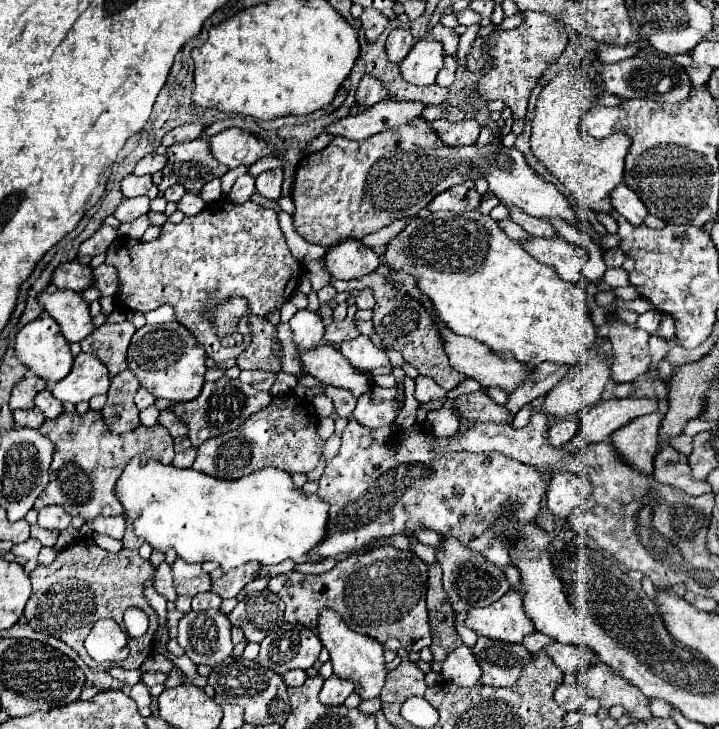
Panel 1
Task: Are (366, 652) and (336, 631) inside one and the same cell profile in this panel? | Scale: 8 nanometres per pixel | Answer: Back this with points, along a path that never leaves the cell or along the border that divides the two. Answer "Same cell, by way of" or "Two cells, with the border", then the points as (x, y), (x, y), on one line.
Same cell, by way of (352, 640)

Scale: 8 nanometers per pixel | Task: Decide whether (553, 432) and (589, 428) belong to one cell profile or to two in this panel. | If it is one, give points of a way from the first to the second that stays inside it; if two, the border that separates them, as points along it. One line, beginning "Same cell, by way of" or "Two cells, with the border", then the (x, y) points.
Two cells, with the border (560, 449), (561, 446), (564, 446), (566, 443), (568, 443), (568, 441), (576, 434), (576, 431), (578, 431), (578, 429), (580, 428), (580, 417)

